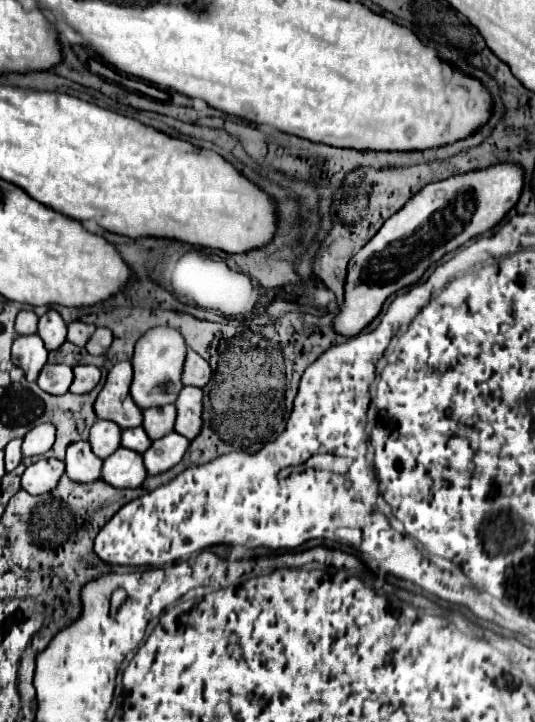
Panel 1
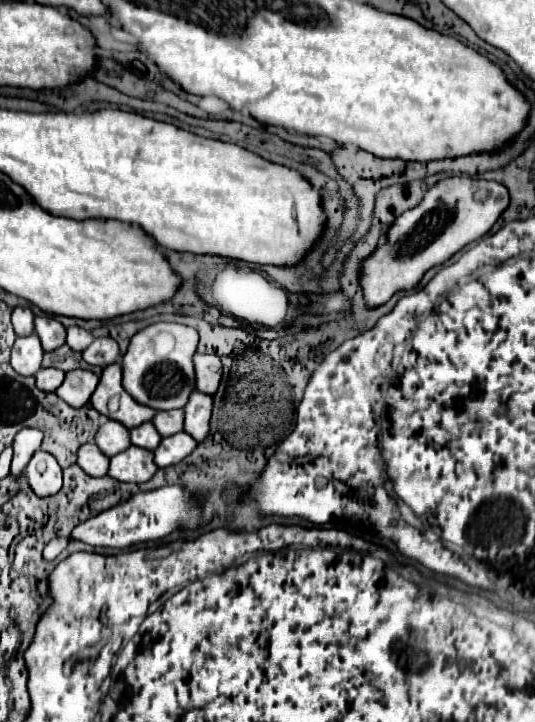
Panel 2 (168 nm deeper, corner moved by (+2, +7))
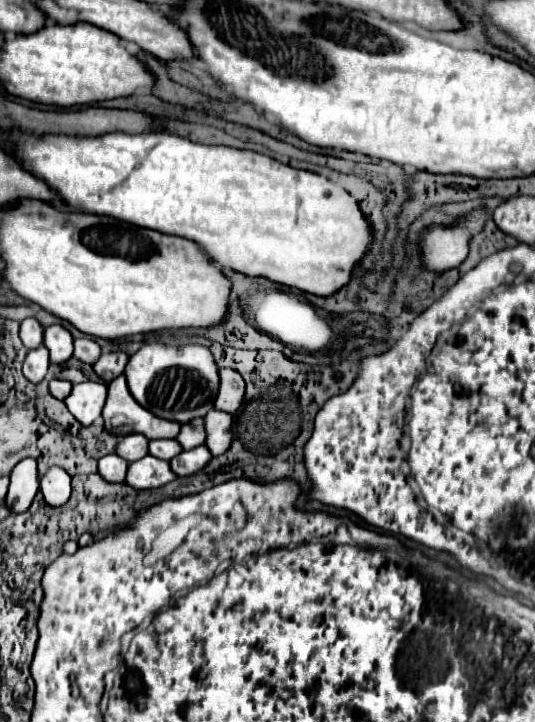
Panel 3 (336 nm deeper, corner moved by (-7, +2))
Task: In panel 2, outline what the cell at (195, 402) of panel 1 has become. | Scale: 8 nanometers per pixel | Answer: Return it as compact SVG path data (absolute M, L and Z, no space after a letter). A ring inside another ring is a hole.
M192 392L186 408L186 422L184 422L184 430L196 440L206 440L208 432L210 432L210 416L212 416L212 398L208 394L202 392Z

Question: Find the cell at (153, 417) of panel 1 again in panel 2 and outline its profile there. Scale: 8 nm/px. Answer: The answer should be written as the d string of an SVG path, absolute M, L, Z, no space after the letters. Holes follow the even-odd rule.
M172 410L172 412L158 412L154 422L156 430L166 438L172 434L178 434L184 430L184 412L182 410Z

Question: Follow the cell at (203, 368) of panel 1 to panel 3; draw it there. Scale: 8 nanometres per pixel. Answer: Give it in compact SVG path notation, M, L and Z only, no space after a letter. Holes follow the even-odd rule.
M219 367L219 393L215 399L215 409L225 413L235 413L243 401L245 381L231 367Z

